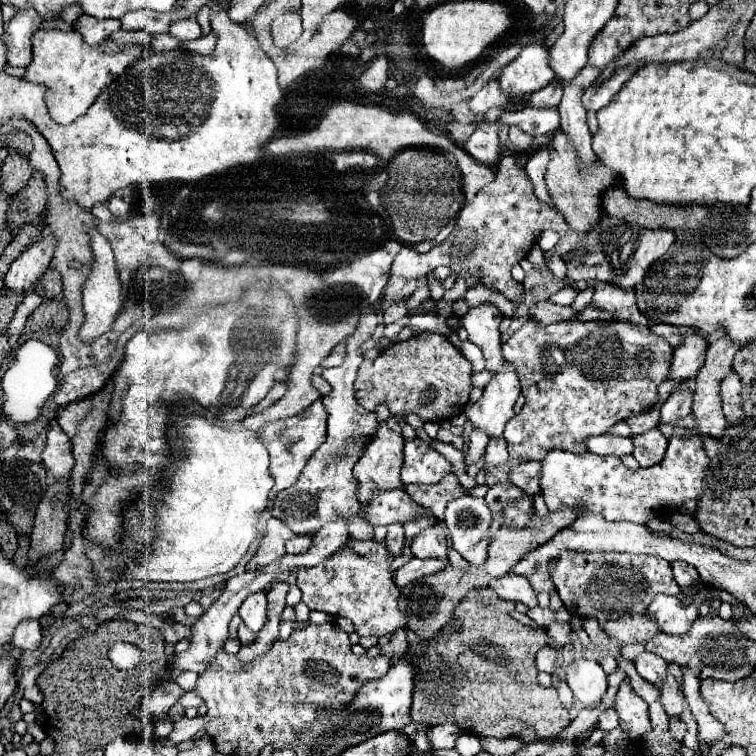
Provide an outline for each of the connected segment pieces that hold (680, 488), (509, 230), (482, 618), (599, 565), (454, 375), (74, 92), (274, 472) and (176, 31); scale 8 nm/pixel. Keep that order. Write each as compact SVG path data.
M691 431L689 439L669 439L665 459L651 469L631 471L619 457L601 457L593 453L567 453L549 451L541 461L541 495L551 511L565 507L579 507L583 511L601 513L607 521L633 521L645 523L647 519L659 515L667 505L683 503L687 499L697 499L707 487L703 483L709 457L705 455L701 435Z
M505 149L503 159L497 165L495 179L491 183L487 183L475 195L475 199L459 211L455 227L449 233L449 237L427 253L417 253L413 247L405 245L397 253L397 257L391 265L391 275L401 275L405 279L419 279L439 265L451 267L453 275L457 277L457 283L453 285L453 289L445 291L443 299L437 303L437 309L439 309L437 313L441 317L451 315L453 301L463 299L463 295L467 291L465 279L471 273L475 273L477 269L481 269L481 283L485 287L503 293L507 299L515 299L515 295L521 291L521 283L517 283L511 277L511 269L529 253L529 249L535 245L537 237L545 229L553 229L559 235L565 235L569 231L563 215L549 209L545 203L541 203L535 197L533 185L527 177L525 169L519 167L515 157L511 155L511 151Z
M489 587L469 591L451 615L451 621L459 621L459 631L447 635L437 633L431 639L421 639L417 647L411 647L409 653L403 655L403 659L411 661L411 665L415 667L411 707L413 723L435 727L443 721L449 721L461 729L467 729L467 733L499 739L519 733L523 725L531 725L535 733L539 733L543 739L549 739L571 723L569 713L559 701L559 693L553 691L553 687L541 687L537 681L535 653L545 647L545 633L521 625L511 617L511 611L513 603L503 601Z
M563 551L555 563L551 579L557 587L557 593L571 615L581 619L595 617L599 623L619 619L621 613L643 613L651 599L657 593L677 595L679 585L673 579L671 565L659 557L647 557L641 565L609 565L599 561L597 553L581 553L581 551Z
M419 333L403 343L393 343L385 351L381 351L375 359L365 359L359 367L359 375L355 379L355 399L367 411L373 411L379 403L387 405L391 415L415 413L423 421L445 421L459 415L469 403L471 393L471 363L463 357L463 353L453 347L447 335L437 333Z
M39 29L33 35L33 61L27 67L25 79L47 85L51 89L47 97L51 117L57 123L71 123L79 115L87 113L101 89L119 77L137 57L143 55L143 51L145 49L141 45L117 45L113 39L105 39L99 45L89 45L75 29Z
M317 399L311 407L307 407L307 411L301 411L299 415L291 419L279 419L279 421L267 423L263 429L257 431L257 437L263 441L263 445L269 451L269 457L271 457L269 471L271 471L271 477L275 479L275 487L271 489L271 495L267 499L267 509L273 507L273 501L279 495L279 491L297 483L307 459L321 447L321 443L325 441L325 435L327 435L327 413L321 405L321 399Z
M189 17L189 19L181 19L181 21L171 23L169 35L177 37L181 41L193 41L193 39L199 39L201 37L201 27L195 21L195 17Z

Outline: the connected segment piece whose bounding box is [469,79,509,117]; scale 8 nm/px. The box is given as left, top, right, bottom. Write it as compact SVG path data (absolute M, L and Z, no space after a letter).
M491 79L471 97L469 107L471 107L475 117L483 117L487 109L499 107L499 105L507 105L507 103L509 103L507 95L503 95L503 91L499 91L499 81Z

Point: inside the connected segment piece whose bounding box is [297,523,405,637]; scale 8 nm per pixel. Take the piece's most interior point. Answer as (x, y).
(345, 584)

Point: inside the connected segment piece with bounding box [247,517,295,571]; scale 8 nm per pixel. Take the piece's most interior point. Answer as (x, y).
(272, 547)

